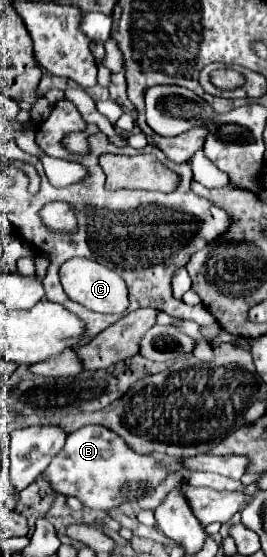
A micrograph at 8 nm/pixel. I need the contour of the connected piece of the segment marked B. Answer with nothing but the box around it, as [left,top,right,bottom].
[42,425,170,511]

